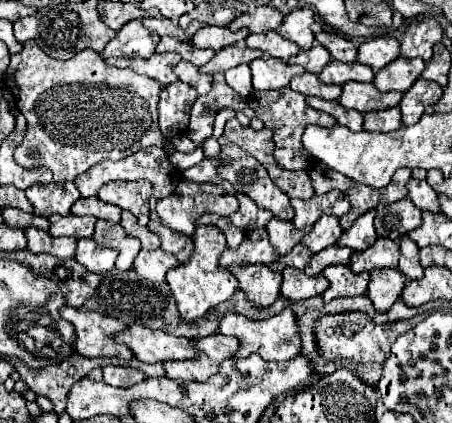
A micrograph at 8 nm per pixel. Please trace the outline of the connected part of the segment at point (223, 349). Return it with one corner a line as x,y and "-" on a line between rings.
211,334
205,338
199,338
193,342
197,350
197,358
191,360
169,360
165,362
165,374
167,378
179,378
179,380
207,380
215,370
219,370
219,364
227,358
235,356
235,350
239,348
239,342
231,336

